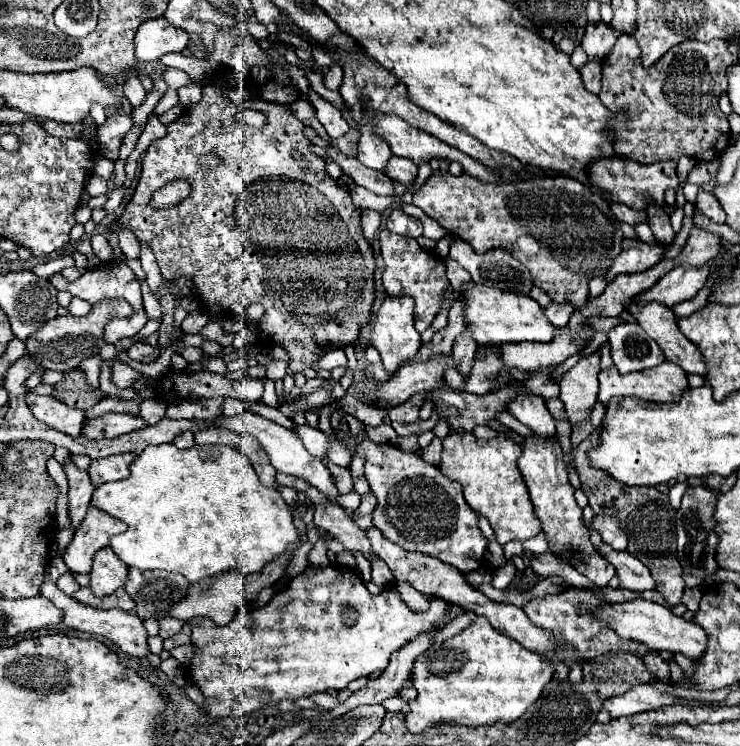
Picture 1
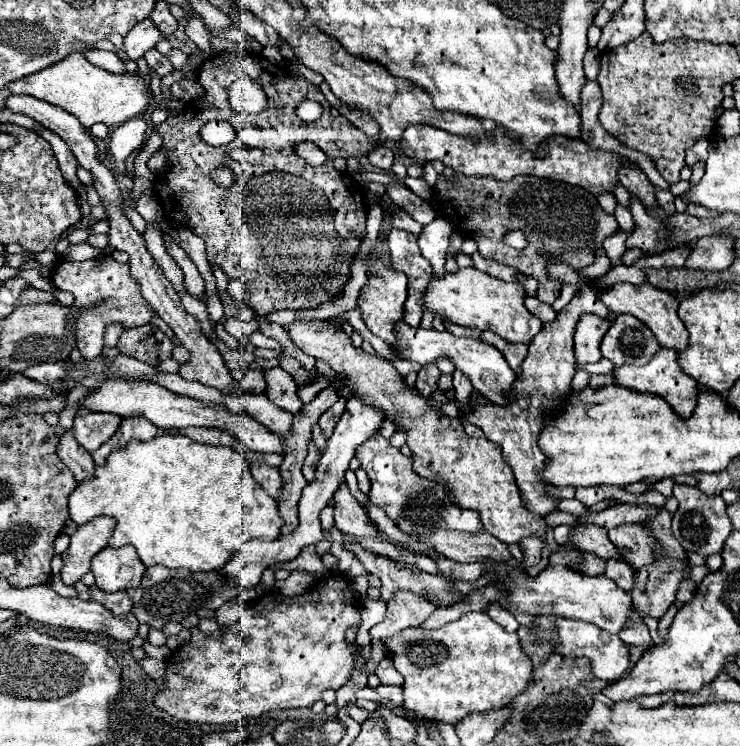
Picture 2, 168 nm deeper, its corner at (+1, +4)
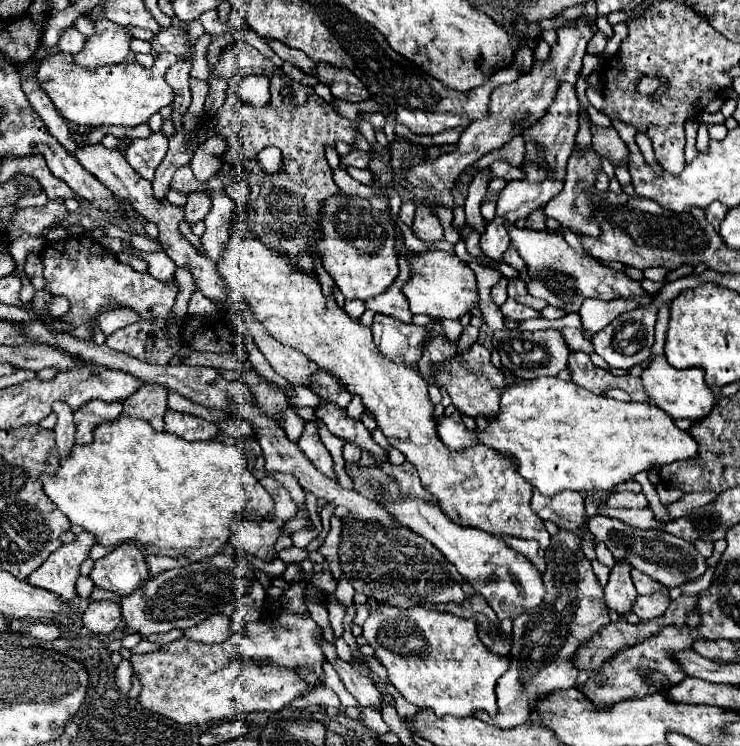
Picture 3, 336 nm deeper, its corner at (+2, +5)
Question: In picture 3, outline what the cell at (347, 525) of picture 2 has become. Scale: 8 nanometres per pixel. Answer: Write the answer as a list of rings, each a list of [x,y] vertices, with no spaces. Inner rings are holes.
[[[313,421],[305,423],[305,431],[303,431],[301,439],[299,439],[299,447],[303,449],[303,453],[307,455],[307,459],[315,465],[315,469],[319,473],[323,473],[329,479],[337,481],[337,473],[333,469],[333,457],[325,449],[323,441],[319,439],[319,431],[317,431],[317,425]]]

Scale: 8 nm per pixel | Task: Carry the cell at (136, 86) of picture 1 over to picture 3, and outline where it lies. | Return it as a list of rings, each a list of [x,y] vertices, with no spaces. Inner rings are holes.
[[[69,27],[69,29],[65,29],[65,33],[59,39],[59,49],[67,51],[67,53],[79,53],[79,51],[83,51],[85,41],[87,41],[85,35],[81,35],[77,29]]]

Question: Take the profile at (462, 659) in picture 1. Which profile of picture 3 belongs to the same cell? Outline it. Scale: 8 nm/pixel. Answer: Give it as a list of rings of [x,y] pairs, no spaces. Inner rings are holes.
[[[371,601],[371,615],[363,625],[363,637],[369,641],[369,645],[375,647],[375,657],[387,667],[389,681],[409,703],[429,709],[437,717],[469,717],[475,709],[485,709],[489,715],[497,713],[495,683],[509,669],[509,657],[495,655],[481,643],[477,637],[477,623],[473,619],[429,611],[419,605],[405,611],[391,605],[377,607],[377,603]]]

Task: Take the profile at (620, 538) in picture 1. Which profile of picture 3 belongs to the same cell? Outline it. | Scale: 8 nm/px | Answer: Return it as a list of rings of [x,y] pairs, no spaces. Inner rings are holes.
[[[593,515],[589,519],[589,529],[597,541],[603,541],[607,545],[607,549],[613,553],[617,561],[623,559],[625,563],[631,563],[633,567],[637,567],[645,575],[651,575],[655,581],[663,583],[665,587],[679,587],[685,581],[699,579],[707,569],[705,557],[701,557],[701,553],[693,547],[693,543],[683,541],[665,531],[637,529],[619,519],[611,519],[605,515]]]

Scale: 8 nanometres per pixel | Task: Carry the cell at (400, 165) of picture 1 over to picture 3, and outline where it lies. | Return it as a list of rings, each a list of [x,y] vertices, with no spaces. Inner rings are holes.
[[[359,149],[351,151],[347,157],[341,157],[341,163],[351,165],[351,167],[359,167],[359,169],[367,167],[369,161],[371,161],[371,153],[369,151],[359,151]]]

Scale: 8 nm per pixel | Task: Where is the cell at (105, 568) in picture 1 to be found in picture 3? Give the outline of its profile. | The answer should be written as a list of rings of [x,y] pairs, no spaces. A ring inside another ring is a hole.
[[[135,543],[115,547],[111,553],[97,559],[91,569],[91,579],[97,587],[119,595],[131,595],[145,583],[147,577],[149,569],[145,557]]]

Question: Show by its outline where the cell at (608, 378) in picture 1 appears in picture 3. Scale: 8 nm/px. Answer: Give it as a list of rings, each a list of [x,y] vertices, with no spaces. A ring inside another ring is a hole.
[[[657,355],[651,359],[649,367],[645,367],[641,373],[641,381],[651,403],[667,411],[673,419],[703,419],[715,405],[715,395],[703,381],[703,371],[697,367],[675,369],[667,363],[665,355]]]

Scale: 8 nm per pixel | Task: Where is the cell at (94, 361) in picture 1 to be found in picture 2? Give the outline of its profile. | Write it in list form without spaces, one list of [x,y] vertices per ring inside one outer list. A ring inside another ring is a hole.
[[[36,364],[36,366],[30,366],[24,370],[24,374],[28,378],[34,378],[34,380],[44,382],[44,384],[48,384],[50,380],[54,380],[66,372],[68,372],[68,368],[60,368],[58,364]]]

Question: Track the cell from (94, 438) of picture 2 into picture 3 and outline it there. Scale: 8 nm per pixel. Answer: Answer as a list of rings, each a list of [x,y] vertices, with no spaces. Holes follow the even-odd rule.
[[[89,401],[75,413],[75,425],[77,425],[77,435],[75,441],[77,445],[87,445],[93,443],[95,427],[115,421],[119,413],[123,411],[121,403],[103,403],[103,401]]]

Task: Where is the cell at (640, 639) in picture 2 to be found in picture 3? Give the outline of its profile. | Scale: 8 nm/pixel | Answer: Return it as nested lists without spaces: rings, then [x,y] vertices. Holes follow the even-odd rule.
[[[617,563],[617,567],[611,569],[609,583],[605,585],[605,603],[621,617],[632,611],[633,602],[638,596],[629,569],[629,563]]]

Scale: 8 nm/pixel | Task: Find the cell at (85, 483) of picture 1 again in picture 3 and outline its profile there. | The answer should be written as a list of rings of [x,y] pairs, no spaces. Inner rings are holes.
[[[55,401],[53,403],[53,411],[57,413],[57,425],[53,427],[55,441],[57,441],[57,449],[59,449],[61,459],[67,459],[71,455],[73,445],[75,445],[73,411],[65,403],[61,403],[61,401]]]

